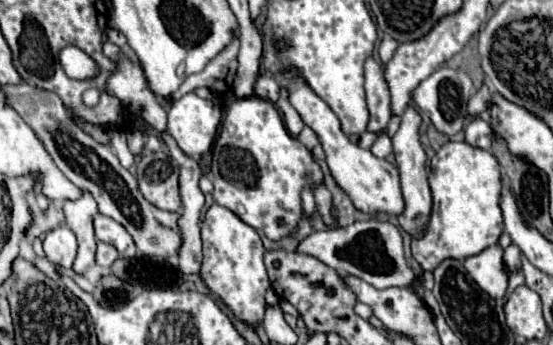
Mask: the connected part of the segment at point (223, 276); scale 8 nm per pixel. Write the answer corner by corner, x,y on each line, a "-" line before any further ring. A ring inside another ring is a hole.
212,205
202,221
202,245
204,245
204,263
200,277
208,285
208,289
220,297
220,301
234,313
234,317
246,323
250,329
254,325
262,325
266,301
264,295
270,289
270,281
264,267
264,245
260,241
258,231
248,223
242,223
232,211
226,207

